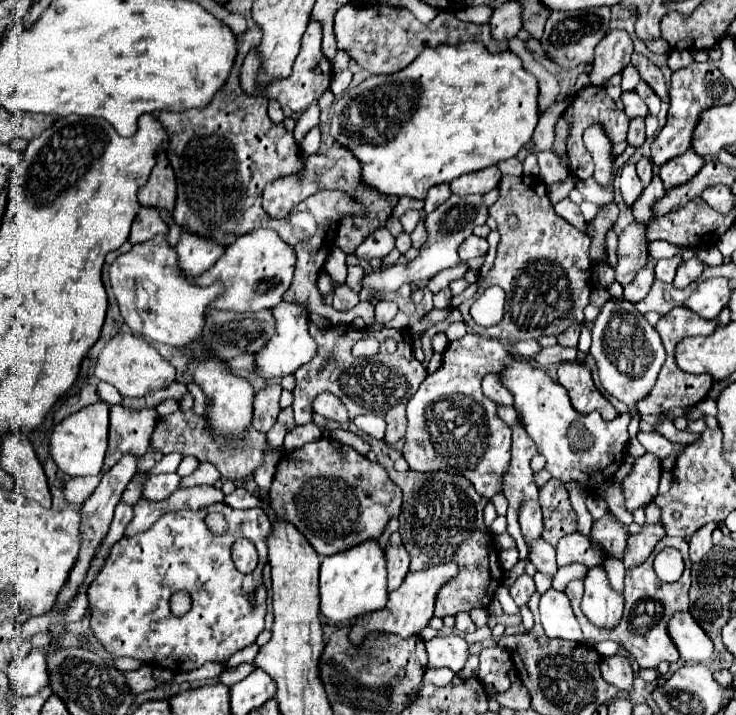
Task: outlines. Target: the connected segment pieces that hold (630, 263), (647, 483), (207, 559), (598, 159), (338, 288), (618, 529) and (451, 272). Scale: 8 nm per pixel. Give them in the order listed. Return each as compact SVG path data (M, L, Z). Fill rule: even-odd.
M633 221L619 235L619 247L617 247L619 259L617 259L617 267L615 267L615 279L621 285L631 283L635 279L635 275L647 265L647 259L649 259L647 227L649 227L649 223Z
M645 453L643 457L635 459L631 473L623 479L623 497L625 497L625 507L629 513L633 513L639 507L645 507L653 501L657 495L659 487L659 477L661 477L661 459Z
M217 503L201 511L167 513L145 533L123 537L119 543L113 545L111 555L105 561L99 577L89 587L93 633L115 657L139 659L151 667L165 667L175 673L197 669L207 661L227 661L239 649L255 643L257 635L265 629L267 589L263 583L263 567L267 563L267 539L271 531L273 525L263 509L255 507L239 511L229 507L227 503ZM209 511L223 513L227 521L227 531L223 535L211 533L205 525L203 519ZM241 537L249 537L259 553L257 569L247 575L241 573L231 559L231 547ZM177 591L185 591L191 597L189 613L179 619L175 619L169 611L169 599Z
M597 123L587 127L587 131L583 133L583 143L595 161L593 179L603 187L611 185L615 179L613 177L615 155L613 155L613 143L611 143L605 127L597 125Z
M333 283L333 309L337 311L347 311L351 307L355 307L359 303L359 297L357 293L353 293L347 285L339 285L339 283Z
M607 511L601 519L597 519L593 523L591 537L597 545L601 545L605 549L607 555L613 555L613 557L621 559L623 551L625 551L625 545L627 545L629 531L611 511Z
M461 261L459 265L439 272L429 281L427 287L432 294L435 295L435 293L438 293L440 290L448 287L452 281L463 278L467 270L467 264Z

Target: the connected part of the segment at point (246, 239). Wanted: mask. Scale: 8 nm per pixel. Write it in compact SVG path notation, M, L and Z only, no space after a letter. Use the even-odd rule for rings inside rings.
M259 229L231 243L231 247L225 249L219 261L197 277L197 285L211 285L215 279L221 279L225 283L225 295L221 295L217 301L211 303L213 309L257 313L261 309L275 307L283 301L283 295L293 279L293 269L295 269L295 251L291 251L291 247L287 247L287 243L283 243L283 239L275 235L275 231Z

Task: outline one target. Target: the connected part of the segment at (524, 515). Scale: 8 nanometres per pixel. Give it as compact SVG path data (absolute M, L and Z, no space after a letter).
M525 501L519 511L519 523L525 537L525 543L529 545L535 539L541 539L543 533L543 519L541 519L541 507L537 501Z

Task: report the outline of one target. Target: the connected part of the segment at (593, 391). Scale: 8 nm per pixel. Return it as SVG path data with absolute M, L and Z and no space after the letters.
M561 363L557 371L557 381L567 389L571 403L579 413L599 411L603 419L615 419L617 411L593 385L591 371L585 363Z

